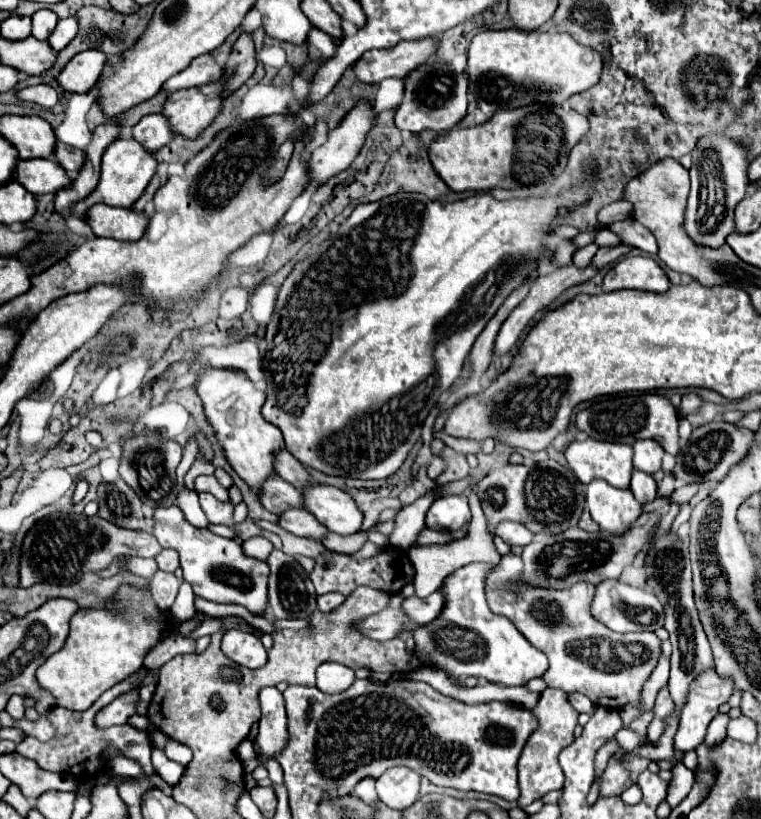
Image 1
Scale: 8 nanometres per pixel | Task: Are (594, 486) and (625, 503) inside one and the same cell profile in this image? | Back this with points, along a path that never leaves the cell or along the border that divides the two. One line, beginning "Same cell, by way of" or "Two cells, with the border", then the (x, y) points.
Same cell, by way of (624, 504)

